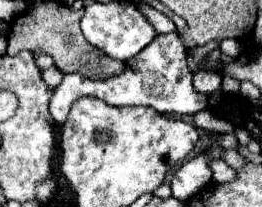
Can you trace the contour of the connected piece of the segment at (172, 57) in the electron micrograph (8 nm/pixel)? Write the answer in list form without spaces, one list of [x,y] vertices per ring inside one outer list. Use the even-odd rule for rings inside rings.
[[[166,33],[154,37],[138,57],[132,57],[126,61],[124,73],[110,77],[106,81],[92,81],[82,77],[80,73],[66,73],[62,83],[56,87],[52,99],[50,99],[50,113],[58,125],[64,123],[68,117],[68,109],[72,103],[80,97],[92,95],[98,97],[112,107],[126,107],[126,105],[146,105],[156,109],[158,113],[176,113],[176,115],[194,115],[208,105],[208,95],[194,91],[192,87],[192,71],[188,67],[188,51],[182,45],[180,37],[176,33]]]

